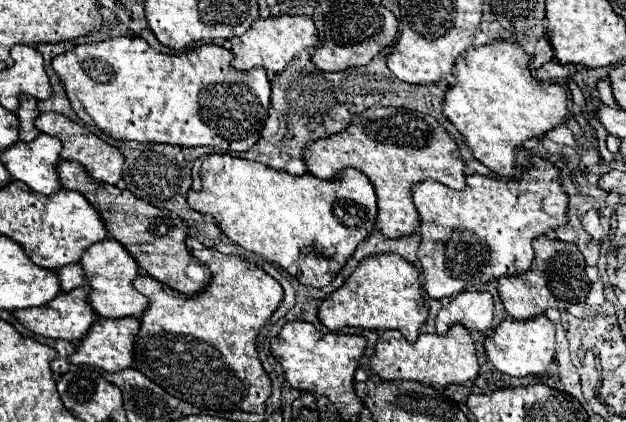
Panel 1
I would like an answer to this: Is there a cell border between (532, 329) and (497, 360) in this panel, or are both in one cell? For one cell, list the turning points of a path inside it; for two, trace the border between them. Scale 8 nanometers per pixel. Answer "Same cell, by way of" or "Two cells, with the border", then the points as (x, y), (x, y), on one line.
Same cell, by way of (521, 338), (510, 361)

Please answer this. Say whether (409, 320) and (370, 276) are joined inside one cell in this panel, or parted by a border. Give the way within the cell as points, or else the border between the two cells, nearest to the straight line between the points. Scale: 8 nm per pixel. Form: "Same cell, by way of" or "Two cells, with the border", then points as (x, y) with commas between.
Same cell, by way of (397, 311)

